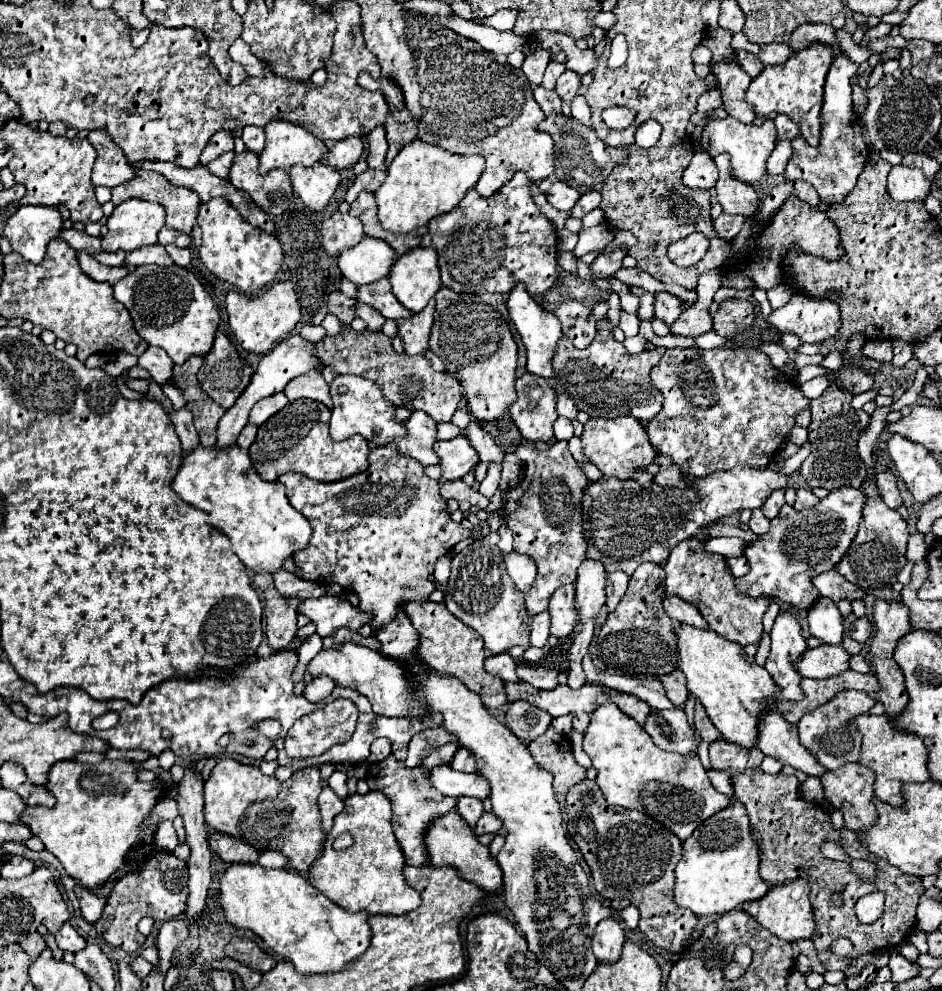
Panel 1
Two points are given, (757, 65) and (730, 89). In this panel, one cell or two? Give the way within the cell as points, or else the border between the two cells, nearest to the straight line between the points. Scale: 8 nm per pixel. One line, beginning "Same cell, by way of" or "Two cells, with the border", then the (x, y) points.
Two cells, with the border (736, 53), (739, 64), (741, 64), (741, 66), (747, 71), (747, 74), (749, 74), (749, 76), (752, 79)

